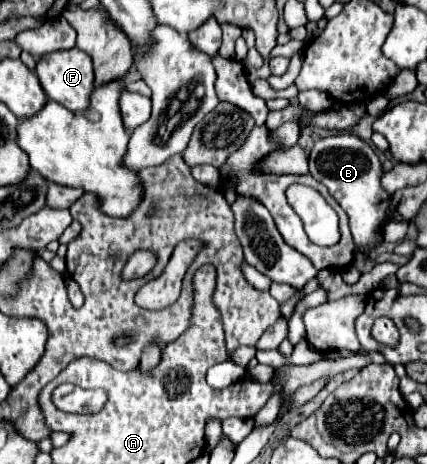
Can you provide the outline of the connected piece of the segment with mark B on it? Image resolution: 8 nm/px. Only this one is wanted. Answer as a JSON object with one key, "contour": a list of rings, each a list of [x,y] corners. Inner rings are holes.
{"contour":[[[351,134],[325,136],[317,140],[309,152],[309,174],[315,176],[315,180],[319,180],[321,184],[325,184],[329,194],[347,212],[349,228],[357,246],[373,244],[379,240],[381,224],[389,208],[391,196],[381,190],[381,162],[367,142]]]}

